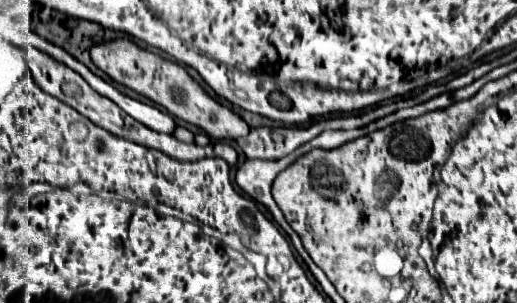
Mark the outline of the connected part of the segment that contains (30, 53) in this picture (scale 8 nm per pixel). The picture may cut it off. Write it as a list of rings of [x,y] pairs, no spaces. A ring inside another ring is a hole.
[[[28,48],[28,50],[26,50],[26,58],[28,58],[28,62],[30,62],[28,68],[32,70],[36,84],[38,84],[44,92],[48,92],[50,96],[54,96],[54,98],[66,102],[68,106],[72,106],[74,110],[78,110],[82,116],[86,116],[88,120],[92,120],[96,126],[100,126],[100,128],[104,128],[104,130],[108,130],[108,132],[112,132],[112,134],[116,134],[116,136],[120,136],[120,138],[132,140],[132,142],[142,144],[142,146],[146,146],[146,148],[160,150],[160,152],[168,154],[170,158],[182,160],[182,162],[194,162],[194,160],[218,156],[218,158],[226,160],[230,166],[234,166],[236,160],[238,160],[234,148],[232,148],[230,144],[226,144],[226,142],[214,142],[214,144],[208,144],[208,146],[202,148],[202,146],[196,146],[196,144],[184,144],[184,142],[176,140],[172,134],[156,134],[154,130],[148,130],[146,126],[140,126],[140,122],[136,122],[134,118],[128,118],[128,114],[124,114],[124,110],[120,110],[114,102],[110,102],[108,98],[96,94],[96,92],[88,86],[88,82],[84,82],[84,80],[80,78],[80,74],[76,74],[74,70],[68,70],[68,66],[56,62],[54,58],[48,58],[48,54],[44,54],[44,52],[40,52],[40,50]]]

